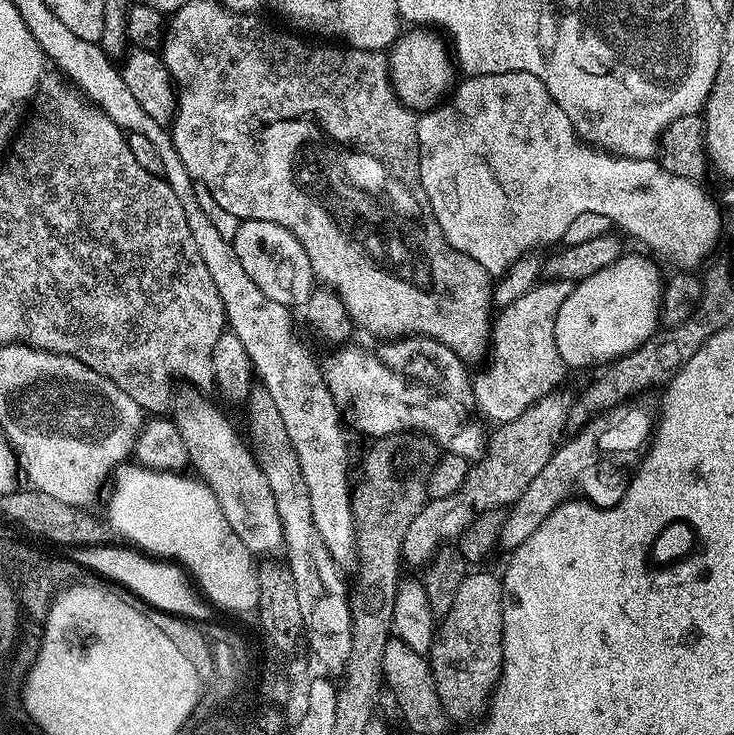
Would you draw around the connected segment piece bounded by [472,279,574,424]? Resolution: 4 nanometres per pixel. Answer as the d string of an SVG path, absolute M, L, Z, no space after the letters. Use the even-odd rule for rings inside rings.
M549 279L548 284L537 285L522 298L512 304L503 305L495 317L492 328L490 360L493 364L485 376L480 376L472 384L472 392L476 395L476 404L496 424L505 424L518 418L527 408L539 403L557 391L556 387L564 380L566 365L558 354L558 346L554 342L554 322L558 318L558 310L566 298L570 298L574 284L570 280Z

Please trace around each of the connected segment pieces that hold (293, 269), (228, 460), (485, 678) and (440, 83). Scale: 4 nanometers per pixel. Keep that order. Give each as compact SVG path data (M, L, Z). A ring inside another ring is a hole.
M242 220L239 221L237 234L231 240L231 244L238 254L238 259L242 262L246 274L254 280L255 285L267 298L289 306L303 306L308 301L309 294L314 290L310 258L306 258L306 250L302 250L298 238L294 238L294 234L290 234L290 230L269 220Z
M192 388L186 389L177 400L175 397L174 410L175 406L174 423L188 451L189 465L196 467L195 475L214 494L234 534L256 554L277 546L281 531L274 494L245 437L240 437L239 430L202 393Z
M469 571L462 578L462 586L454 590L448 609L439 617L435 632L427 652L428 665L434 678L440 706L449 717L468 716L471 712L479 713L490 689L500 674L502 656L502 586L501 577L492 572Z
M420 26L413 27L411 30L413 32L405 31L397 36L387 53L388 74L396 97L407 108L423 114L429 108L435 108L453 91L458 80L458 75L456 76L458 68L454 63L454 56L449 45L448 48L444 45L443 35L442 37L435 36L432 33L435 31L425 30Z

